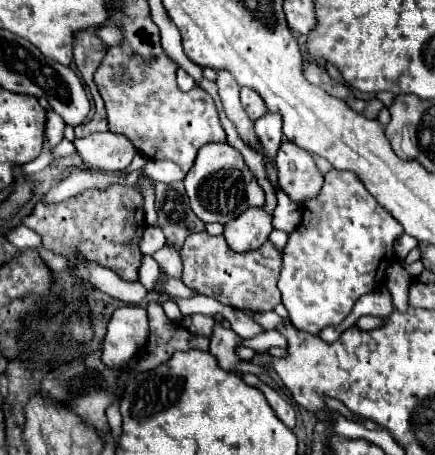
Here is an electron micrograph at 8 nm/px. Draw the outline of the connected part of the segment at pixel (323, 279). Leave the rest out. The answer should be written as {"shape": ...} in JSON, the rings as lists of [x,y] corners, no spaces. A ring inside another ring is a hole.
{"shape":[[[332,170],[326,174],[320,194],[302,206],[302,214],[302,224],[290,234],[284,248],[284,268],[278,288],[294,328],[318,334],[324,326],[340,324],[360,296],[378,288],[386,268],[396,260],[394,242],[404,230],[392,216],[388,216],[388,212],[384,212],[384,208],[380,208],[380,204],[376,204],[376,200],[372,200],[372,196],[368,196],[368,190],[360,184],[360,178],[354,172]]]}

